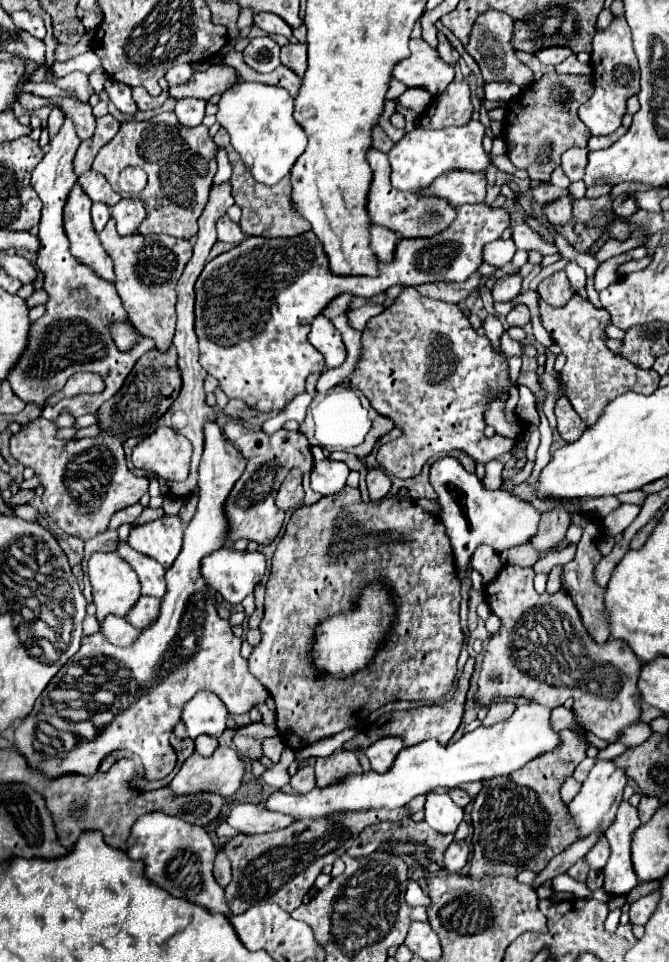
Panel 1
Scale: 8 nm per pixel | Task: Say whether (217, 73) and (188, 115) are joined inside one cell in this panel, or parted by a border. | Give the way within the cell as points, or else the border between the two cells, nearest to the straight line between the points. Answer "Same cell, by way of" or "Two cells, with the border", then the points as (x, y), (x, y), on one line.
Two cells, with the border (177, 101), (187, 97), (207, 101)

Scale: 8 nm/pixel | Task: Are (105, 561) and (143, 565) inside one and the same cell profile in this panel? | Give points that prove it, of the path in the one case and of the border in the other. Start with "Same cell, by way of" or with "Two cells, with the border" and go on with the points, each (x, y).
Two cells, with the border (116, 551), (128, 562), (132, 570), (136, 572), (141, 586), (141, 595)

